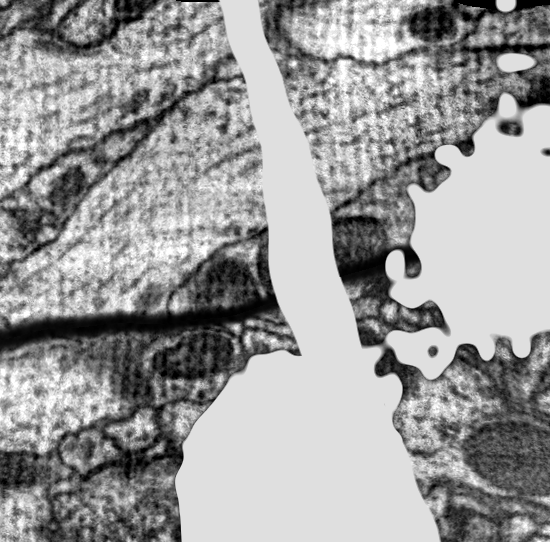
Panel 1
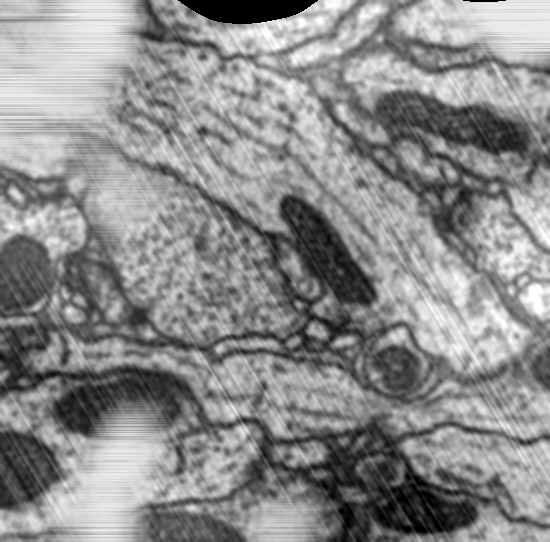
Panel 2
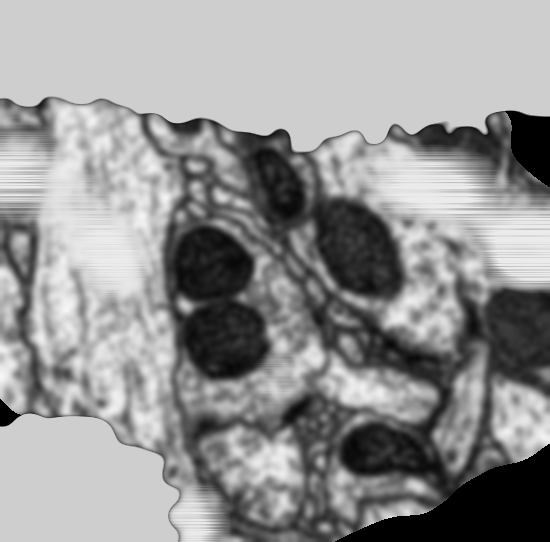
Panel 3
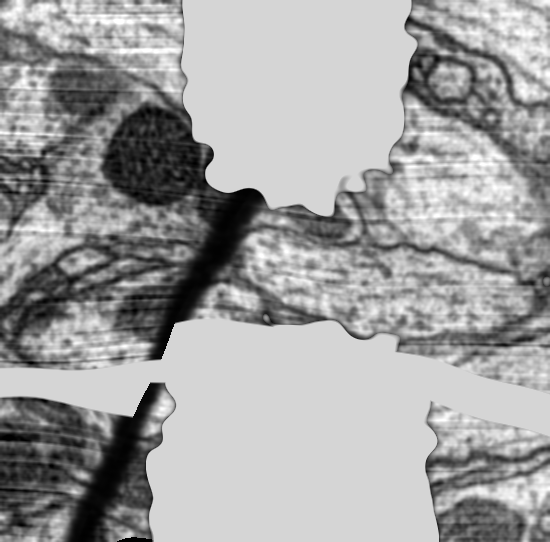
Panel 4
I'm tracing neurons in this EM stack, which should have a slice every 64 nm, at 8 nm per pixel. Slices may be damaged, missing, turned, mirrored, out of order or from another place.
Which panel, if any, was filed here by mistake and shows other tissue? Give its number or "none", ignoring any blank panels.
none

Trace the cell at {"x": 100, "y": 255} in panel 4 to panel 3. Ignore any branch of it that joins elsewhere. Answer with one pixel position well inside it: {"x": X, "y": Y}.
{"x": 350, "y": 346}

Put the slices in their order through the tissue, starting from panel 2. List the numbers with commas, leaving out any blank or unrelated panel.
2, 1, 3, 4

